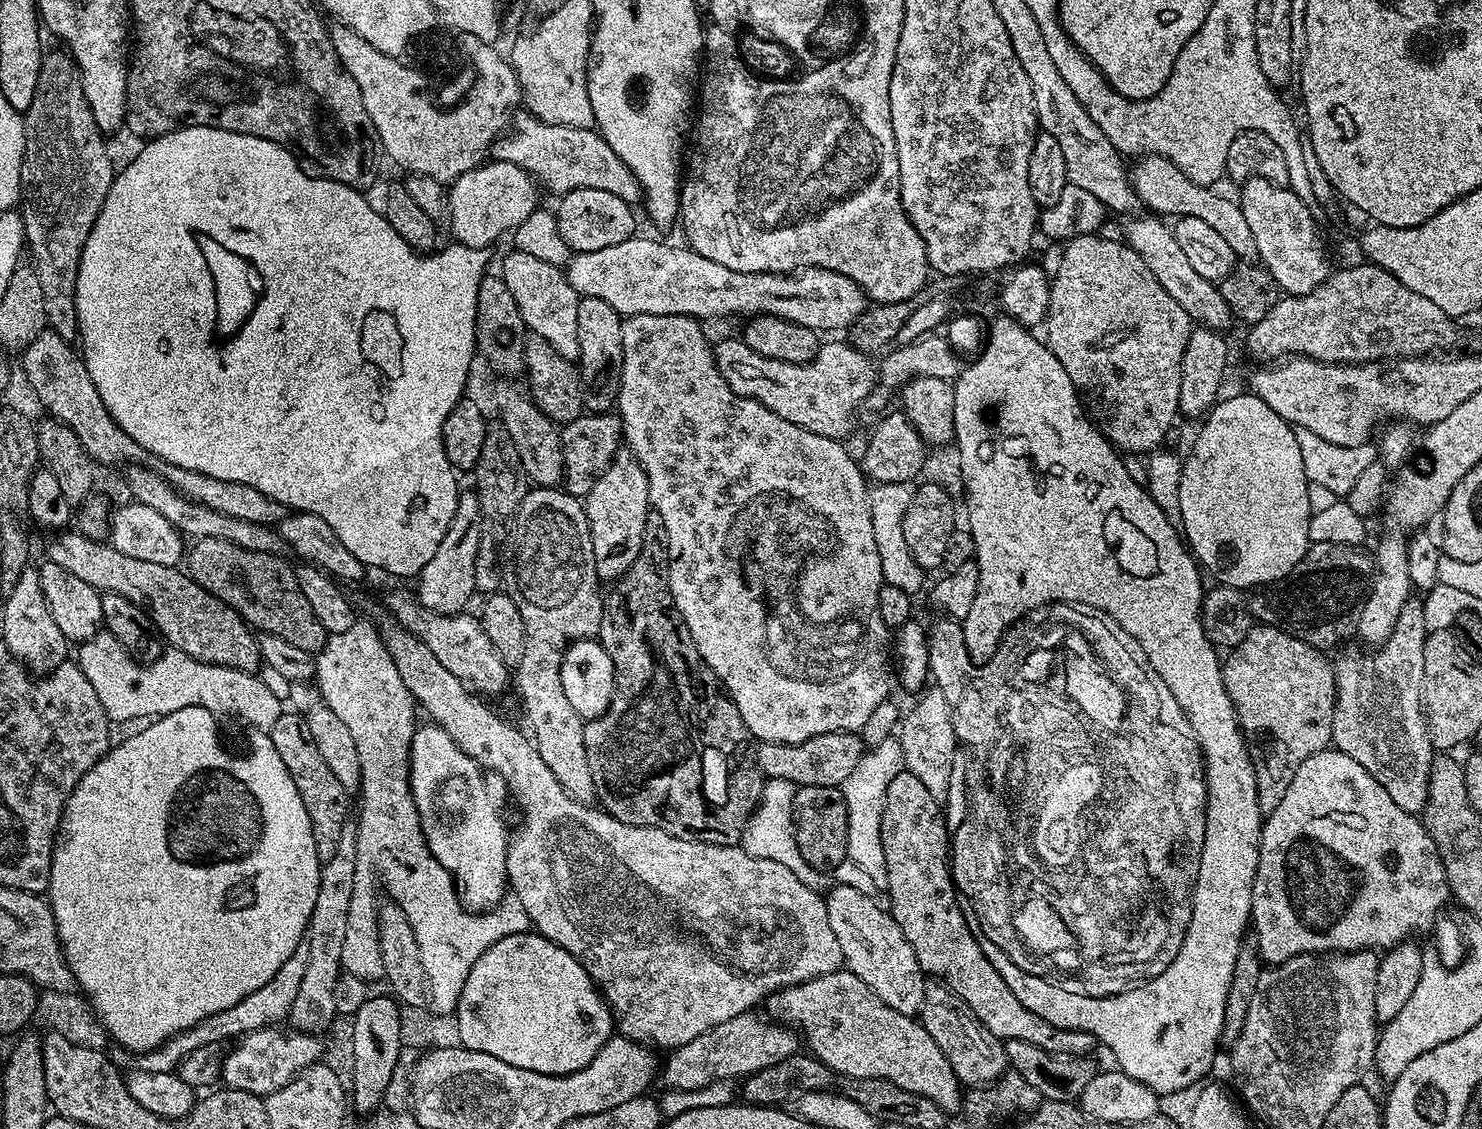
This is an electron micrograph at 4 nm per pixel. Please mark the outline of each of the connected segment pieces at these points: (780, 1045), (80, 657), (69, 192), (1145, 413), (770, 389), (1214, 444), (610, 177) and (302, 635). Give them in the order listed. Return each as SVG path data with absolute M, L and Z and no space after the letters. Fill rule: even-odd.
M755 1011L743 1012L738 1018L730 1018L730 1022L722 1022L706 1030L706 1034L698 1034L698 1038L694 1038L689 1044L671 1049L667 1053L668 1061L665 1064L663 1061L662 1064L662 1080L664 1076L665 1085L678 1090L696 1090L719 1080L733 1081L735 1078L752 1076L758 1070L766 1070L766 1066L774 1066L801 1051L801 1037L789 1025L765 1018L763 1015L762 1017L756 1015Z
M101 630L94 634L94 638L79 645L77 652L80 653L77 656L75 653L74 660L82 674L86 674L90 686L94 686L98 702L102 702L102 710L106 710L109 721L144 722L149 718L174 714L179 704L182 708L202 706L221 716L239 718L245 724L258 726L261 733L271 733L281 714L280 701L259 675L207 664L171 646L165 649L157 660L141 662L122 646L122 642L118 642L118 638L114 638L114 634Z
M67 51L48 52L38 74L38 90L34 90L34 102L22 113L25 126L25 156L22 162L20 199L24 217L24 239L27 251L32 251L31 263L42 282L42 298L46 306L48 328L69 342L78 336L76 326L76 283L79 282L78 266L82 262L82 250L98 214L102 202L112 185L114 167L112 156L104 145L105 133L94 122L94 114L84 97L84 87L76 61Z
M1093 234L1079 236L1064 244L1065 254L1062 264L1056 276L1051 277L1050 280L1052 289L1046 317L1046 329L1048 328L1046 343L1048 349L1054 354L1054 358L1058 358L1058 362L1062 362L1062 370L1066 370L1066 374L1070 374L1070 382L1075 386L1077 396L1080 397L1088 415L1092 417L1096 427L1109 440L1112 447L1124 454L1151 454L1163 445L1160 443L1167 438L1172 423L1178 420L1182 354L1186 354L1186 342L1190 342L1194 322L1186 314L1186 310L1182 310L1182 306L1178 306L1178 302L1174 302L1174 298L1170 298L1170 294L1166 294L1166 290L1162 290L1162 282L1158 282L1158 278L1154 278L1154 274L1150 274L1146 262L1142 262L1138 253L1133 248L1129 248L1127 243L1117 240L1107 240L1104 234Z
M740 338L715 341L716 365L730 390L739 396L762 402L762 406L774 410L778 418L786 418L786 422L794 422L831 440L843 441L856 424L856 411L863 406L872 387L877 387L878 368L869 353L840 340L833 344L821 343L816 357L805 364L766 358L750 350Z
M1251 394L1245 396L1228 396L1216 401L1212 405L1211 412L1203 417L1204 425L1200 428L1200 433L1196 436L1196 441L1192 444L1192 453L1183 461L1181 470L1181 490L1179 491L1179 501L1181 502L1182 522L1184 530L1183 539L1186 541L1191 553L1196 557L1201 569L1213 576L1213 581L1230 588L1241 590L1256 590L1265 584L1272 584L1275 580L1281 580L1294 566L1298 566L1300 559L1308 553L1310 541L1308 538L1308 521L1312 516L1310 502L1307 501L1308 475L1302 466L1302 453L1298 451L1298 438L1296 429L1291 424L1287 424L1262 398Z
M520 110L511 117L510 127L493 143L490 152L495 159L522 166L541 189L549 188L555 194L585 188L606 190L606 194L614 194L614 198L622 198L622 202L633 206L642 200L638 178L634 178L630 166L610 150L596 128L547 124L531 112Z
M201 536L193 544L196 545L193 548L191 545L186 552L188 575L210 594L230 605L253 629L286 638L286 642L310 654L316 654L324 647L326 633L322 622L318 622L314 610L310 610L306 594L298 590L296 568L288 565L283 555L246 550L222 538Z

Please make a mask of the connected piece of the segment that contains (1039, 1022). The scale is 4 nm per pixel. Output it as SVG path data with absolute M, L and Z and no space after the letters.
M905 770L886 789L881 822L882 851L886 853L888 875L886 904L925 973L962 998L1000 1041L1034 1042L1034 1046L1058 1054L1095 1053L1098 1042L1094 1034L1050 1026L1046 1018L1038 1018L1038 1014L1026 1010L1026 1006L1014 998L1014 990L1006 986L992 960L986 958L969 917L966 912L964 917L956 901L958 891L950 867L950 829L944 821L941 801L934 799L926 786Z

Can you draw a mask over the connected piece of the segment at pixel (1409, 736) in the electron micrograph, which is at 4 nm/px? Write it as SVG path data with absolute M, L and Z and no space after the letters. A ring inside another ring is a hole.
M1412 598L1404 605L1402 614L1398 614L1396 629L1390 634L1388 641L1379 645L1373 651L1376 652L1373 656L1363 656L1358 649L1352 648L1334 660L1336 709L1332 723L1332 744L1338 751L1350 754L1350 758L1354 758L1354 762L1358 762L1358 766L1366 766L1366 770L1370 770L1370 774L1374 774L1374 778L1378 778L1378 782L1382 782L1382 786L1386 786L1386 794L1390 794L1390 798L1394 798L1394 802L1398 802L1398 806L1402 806L1402 810L1413 814L1423 813L1428 801L1428 779L1430 778L1430 766L1434 755L1432 740L1428 736L1428 721L1424 714L1424 640L1428 637L1429 631L1430 629L1423 618L1423 603L1419 599Z

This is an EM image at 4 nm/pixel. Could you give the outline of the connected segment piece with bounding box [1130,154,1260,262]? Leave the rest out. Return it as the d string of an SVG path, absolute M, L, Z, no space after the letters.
M1144 154L1139 157L1136 165L1130 168L1130 183L1141 205L1147 206L1153 213L1161 217L1179 218L1189 216L1190 218L1202 218L1209 226L1214 226L1222 239L1230 245L1230 250L1241 261L1259 261L1260 254L1258 246L1254 244L1254 234L1250 234L1250 225L1246 223L1246 214L1242 214L1239 203L1235 199L1227 200L1219 196L1215 187L1194 182L1184 173L1181 168L1174 166L1174 162L1167 160L1165 156L1155 154Z

